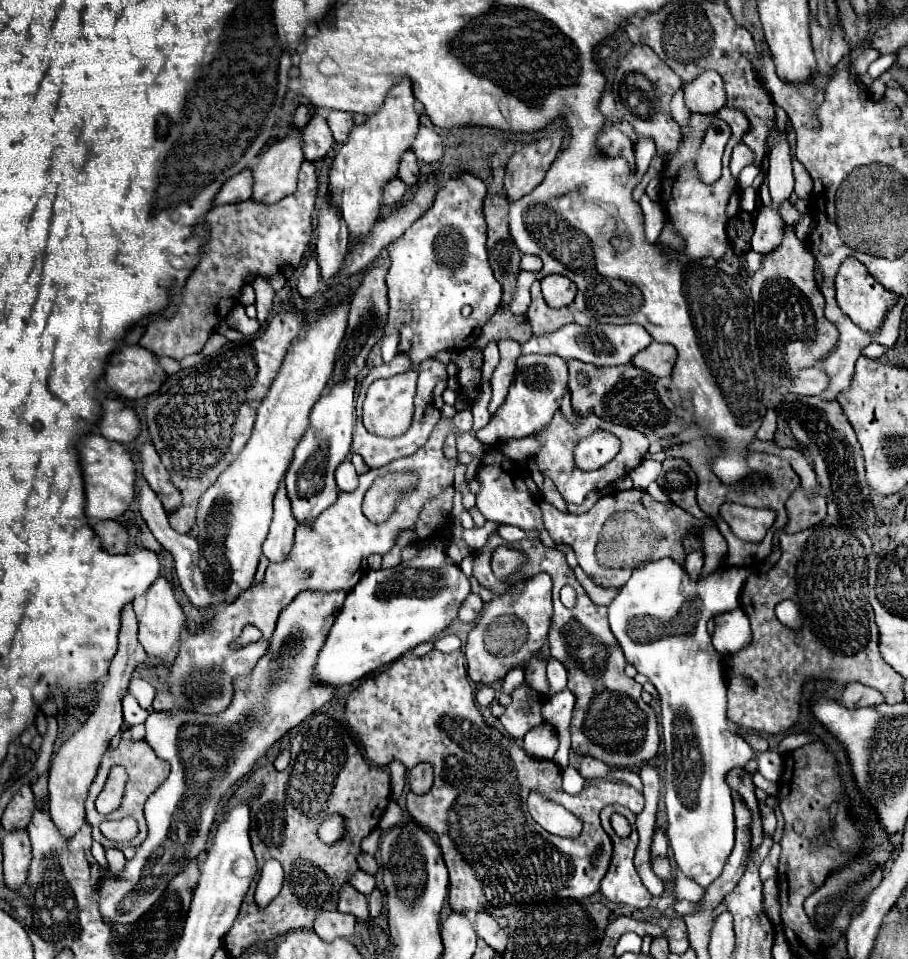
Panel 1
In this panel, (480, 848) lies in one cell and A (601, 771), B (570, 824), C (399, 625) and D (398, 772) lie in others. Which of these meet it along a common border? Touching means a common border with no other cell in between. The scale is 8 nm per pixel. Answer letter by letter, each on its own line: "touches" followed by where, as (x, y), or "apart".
A: touches (598, 778)
B: touches (560, 805)
C: touches (383, 667)
D: touches (400, 761)

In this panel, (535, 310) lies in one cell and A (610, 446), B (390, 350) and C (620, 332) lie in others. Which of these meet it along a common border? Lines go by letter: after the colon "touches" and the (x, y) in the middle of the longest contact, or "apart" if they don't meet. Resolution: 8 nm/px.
A: apart
B: apart
C: touches (557, 328)

